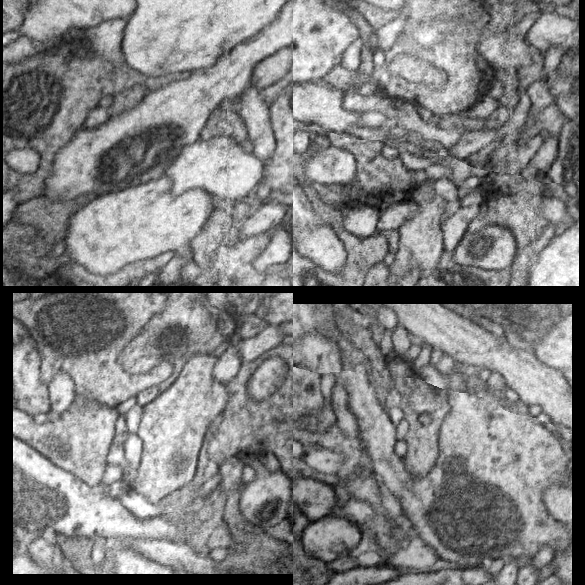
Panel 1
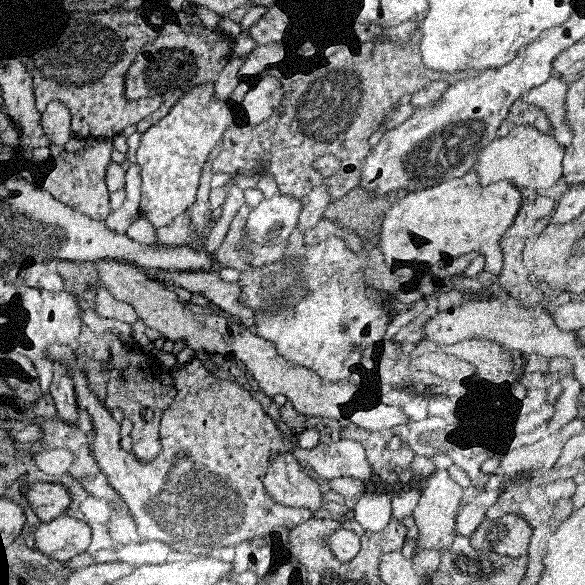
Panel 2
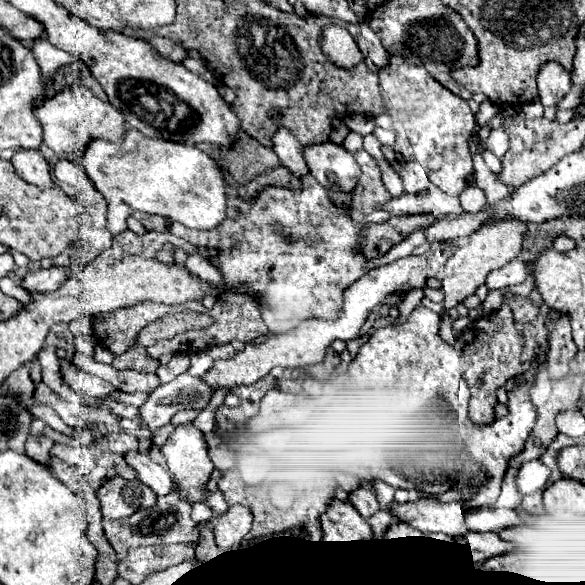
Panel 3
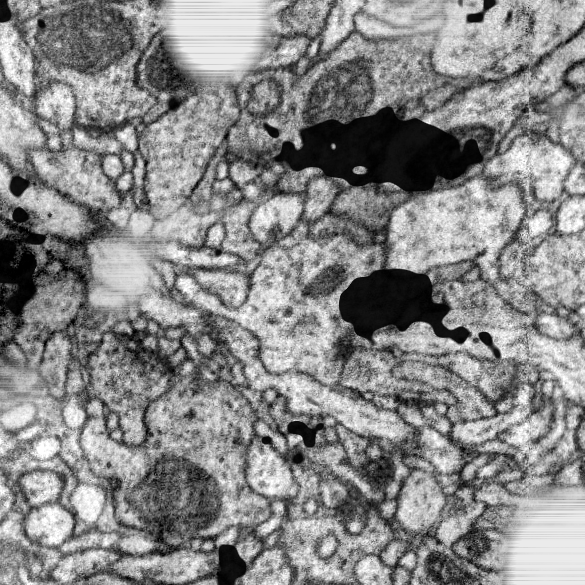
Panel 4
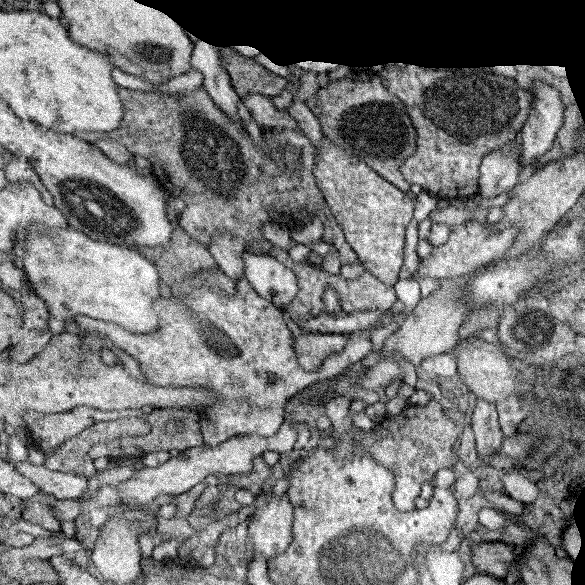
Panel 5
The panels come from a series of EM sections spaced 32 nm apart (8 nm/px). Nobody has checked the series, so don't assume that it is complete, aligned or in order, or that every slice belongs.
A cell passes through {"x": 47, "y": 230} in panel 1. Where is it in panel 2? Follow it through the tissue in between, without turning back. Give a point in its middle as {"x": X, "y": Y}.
{"x": 358, "y": 210}

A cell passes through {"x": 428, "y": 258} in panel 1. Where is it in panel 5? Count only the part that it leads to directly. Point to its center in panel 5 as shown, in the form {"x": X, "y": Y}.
{"x": 118, "y": 553}

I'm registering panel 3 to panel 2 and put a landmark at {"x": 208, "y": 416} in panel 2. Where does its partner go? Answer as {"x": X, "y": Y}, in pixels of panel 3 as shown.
{"x": 412, "y": 360}

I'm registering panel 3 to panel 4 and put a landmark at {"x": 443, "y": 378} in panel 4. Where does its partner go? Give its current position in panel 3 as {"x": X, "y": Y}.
{"x": 163, "y": 327}

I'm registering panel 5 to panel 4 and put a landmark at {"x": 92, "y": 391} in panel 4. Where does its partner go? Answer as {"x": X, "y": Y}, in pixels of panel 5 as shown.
{"x": 449, "y": 461}

